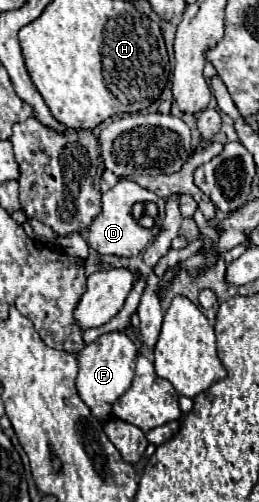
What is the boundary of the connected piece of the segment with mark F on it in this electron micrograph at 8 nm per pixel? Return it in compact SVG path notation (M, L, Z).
M108 332L102 334L96 342L86 344L86 348L78 354L78 378L76 378L76 390L82 398L82 402L90 408L92 416L98 418L98 422L106 422L112 414L112 404L128 390L134 378L134 364L136 358L136 346L132 340L122 332Z

